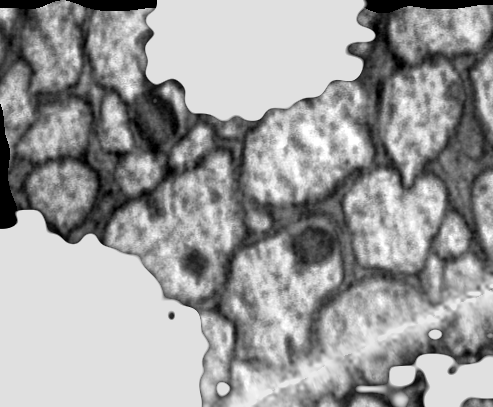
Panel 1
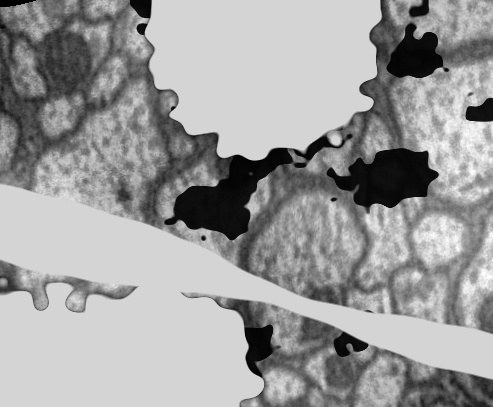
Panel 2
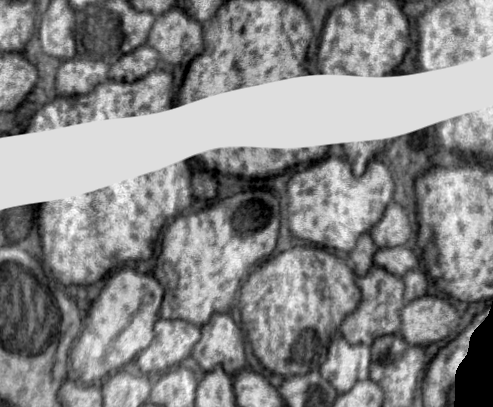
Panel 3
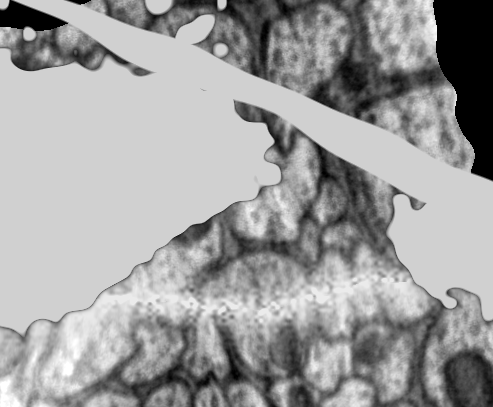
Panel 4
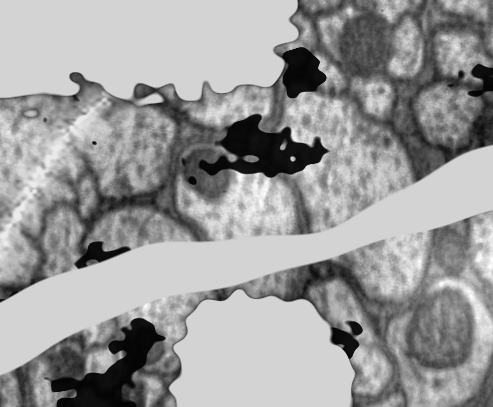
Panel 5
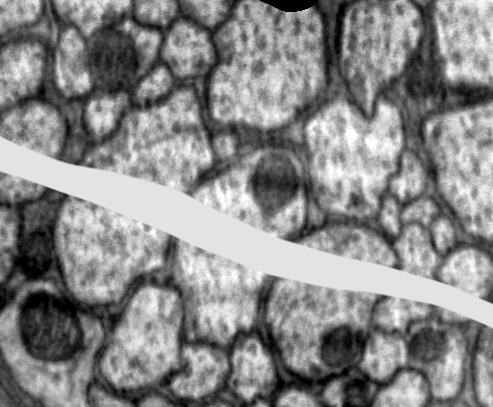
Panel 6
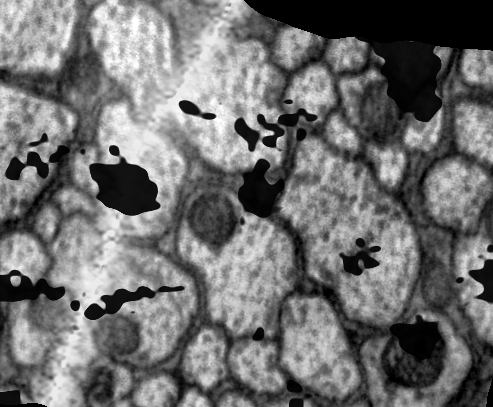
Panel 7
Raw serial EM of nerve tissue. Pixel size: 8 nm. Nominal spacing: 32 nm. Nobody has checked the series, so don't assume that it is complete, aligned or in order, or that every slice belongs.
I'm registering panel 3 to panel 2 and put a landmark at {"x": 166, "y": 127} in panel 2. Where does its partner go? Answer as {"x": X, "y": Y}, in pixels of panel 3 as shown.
{"x": 192, "y": 165}

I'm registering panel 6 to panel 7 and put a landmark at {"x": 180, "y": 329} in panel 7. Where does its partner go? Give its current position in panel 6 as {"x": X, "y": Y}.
{"x": 280, "y": 340}

